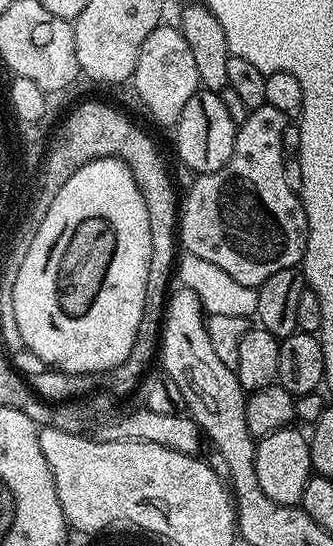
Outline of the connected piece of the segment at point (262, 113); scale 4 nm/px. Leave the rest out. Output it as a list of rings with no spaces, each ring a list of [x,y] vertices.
[[[266,103],[261,105],[260,108],[250,109],[245,119],[238,125],[235,141],[233,142],[233,154],[229,158],[229,162],[225,162],[225,166],[221,166],[221,170],[216,172],[205,172],[196,175],[193,186],[186,189],[184,196],[187,197],[184,200],[182,197],[181,200],[177,236],[181,241],[182,247],[188,252],[197,254],[197,258],[205,258],[205,262],[213,262],[213,266],[221,266],[221,270],[225,270],[225,274],[230,274],[234,280],[241,282],[241,286],[252,290],[258,289],[259,285],[265,282],[265,278],[270,278],[271,275],[277,274],[277,270],[296,267],[303,259],[303,251],[307,249],[307,215],[303,209],[302,199],[298,192],[289,190],[284,181],[283,131],[287,128],[288,123],[289,118],[285,113]]]

